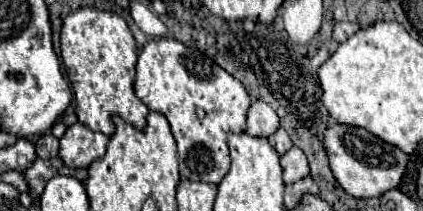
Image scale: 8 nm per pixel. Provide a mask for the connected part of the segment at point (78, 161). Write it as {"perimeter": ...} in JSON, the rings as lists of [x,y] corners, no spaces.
{"perimeter":[[[77,122],[67,128],[65,136],[61,138],[59,158],[69,168],[87,168],[91,162],[105,156],[109,138],[101,132],[89,130],[85,124]]]}

